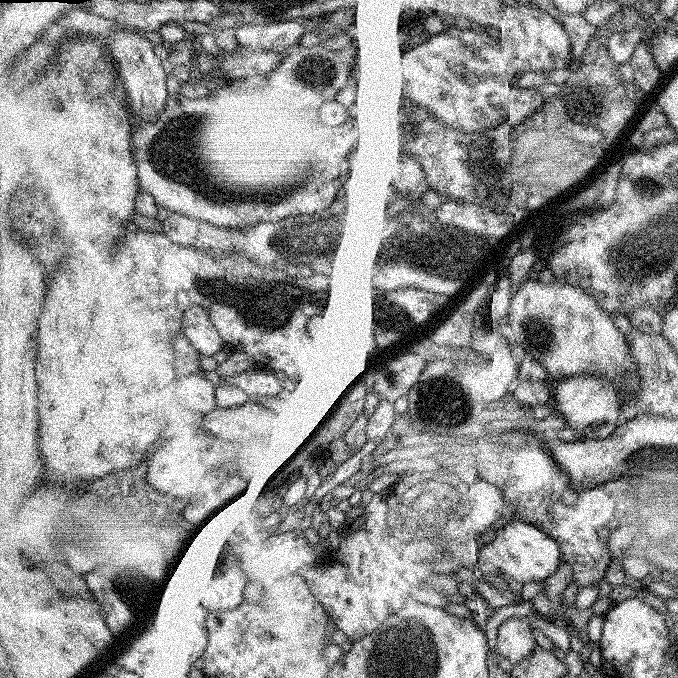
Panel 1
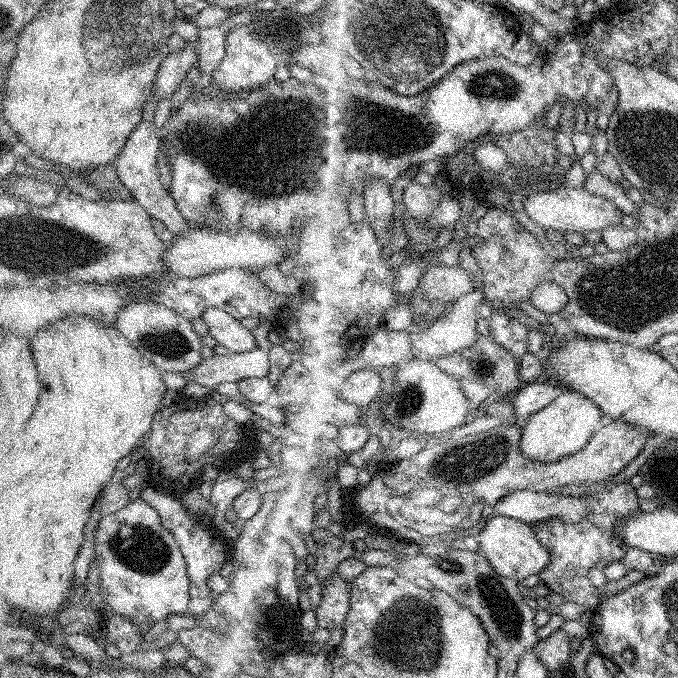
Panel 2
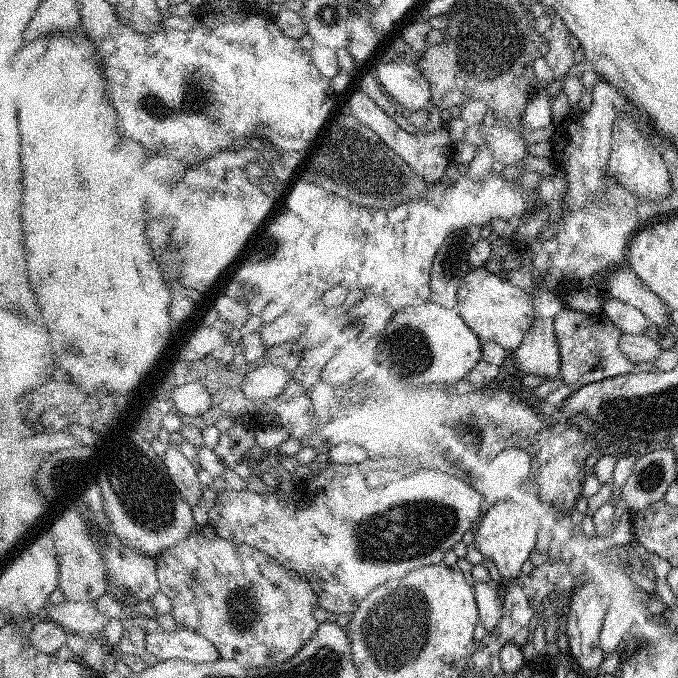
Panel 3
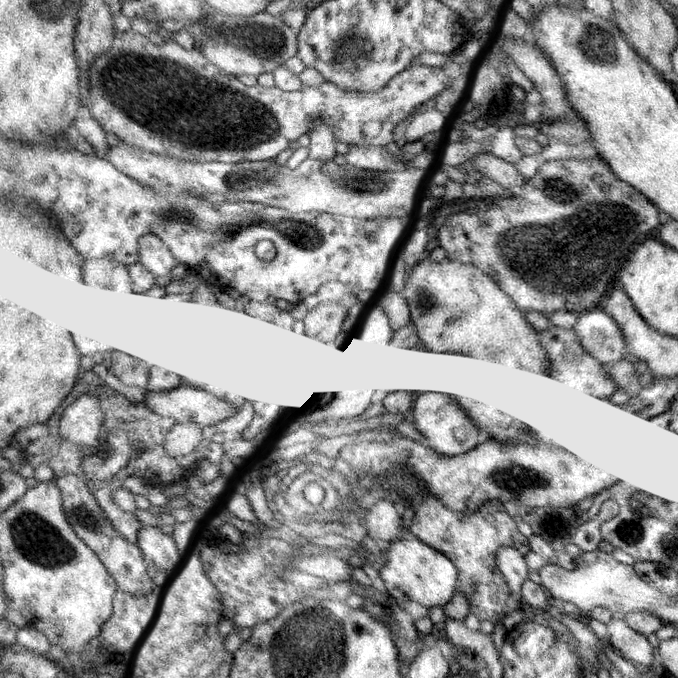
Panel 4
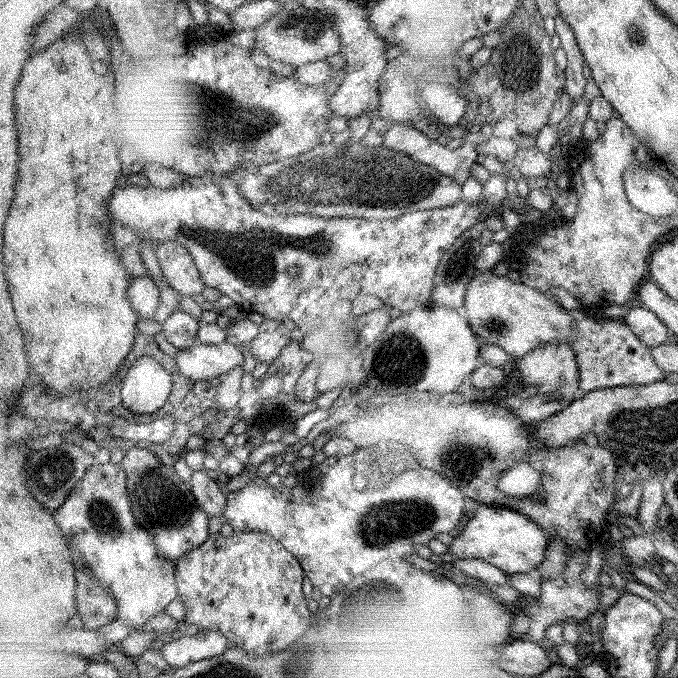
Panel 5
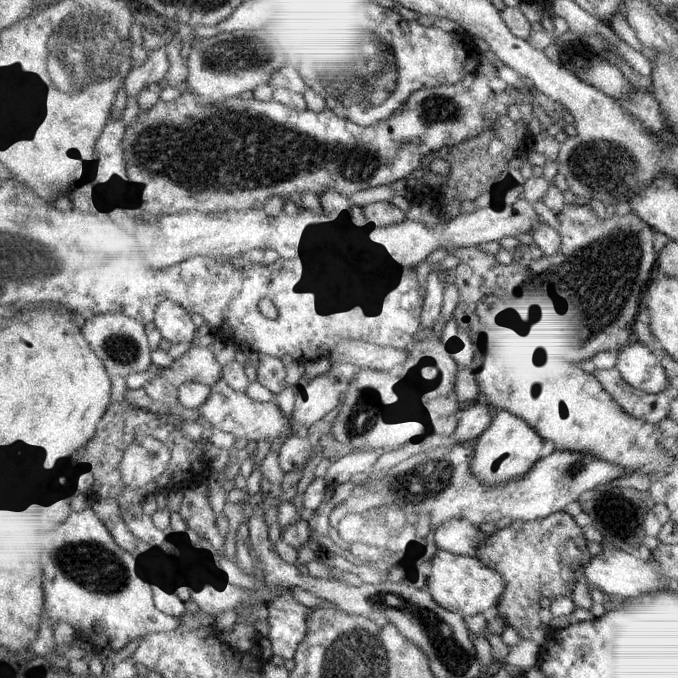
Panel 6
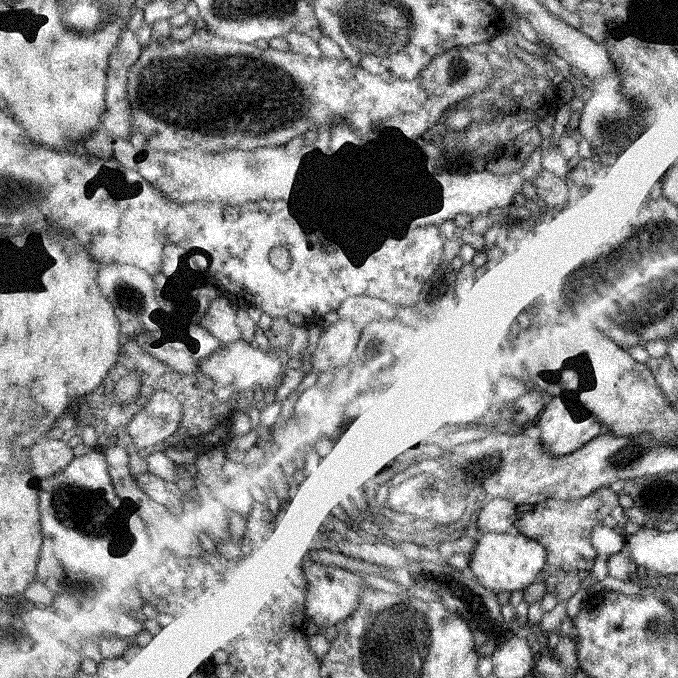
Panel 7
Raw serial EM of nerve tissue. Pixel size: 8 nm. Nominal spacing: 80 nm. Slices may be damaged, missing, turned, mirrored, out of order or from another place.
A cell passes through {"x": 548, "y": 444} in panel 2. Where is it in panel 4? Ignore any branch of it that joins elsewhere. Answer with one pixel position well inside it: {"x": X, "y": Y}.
{"x": 446, "y": 428}

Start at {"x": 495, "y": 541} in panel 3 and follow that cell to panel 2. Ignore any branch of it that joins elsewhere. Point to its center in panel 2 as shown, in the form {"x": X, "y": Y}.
{"x": 511, "y": 546}

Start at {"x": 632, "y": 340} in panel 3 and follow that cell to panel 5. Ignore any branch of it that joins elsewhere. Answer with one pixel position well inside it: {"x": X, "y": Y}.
{"x": 676, "y": 359}

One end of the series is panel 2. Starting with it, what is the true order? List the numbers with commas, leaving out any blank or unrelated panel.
2, 6, 7, 4, 1, 5, 3

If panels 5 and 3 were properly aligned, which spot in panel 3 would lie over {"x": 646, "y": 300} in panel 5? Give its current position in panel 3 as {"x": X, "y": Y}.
{"x": 630, "y": 295}

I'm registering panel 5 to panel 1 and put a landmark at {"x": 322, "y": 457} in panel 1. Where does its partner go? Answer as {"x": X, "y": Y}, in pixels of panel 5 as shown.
{"x": 266, "y": 411}

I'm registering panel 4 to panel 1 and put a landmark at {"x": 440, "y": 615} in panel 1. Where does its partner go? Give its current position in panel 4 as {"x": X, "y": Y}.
{"x": 353, "y": 604}

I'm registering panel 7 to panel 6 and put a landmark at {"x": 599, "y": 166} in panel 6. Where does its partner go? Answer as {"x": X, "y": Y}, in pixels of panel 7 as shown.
{"x": 615, "y": 133}

